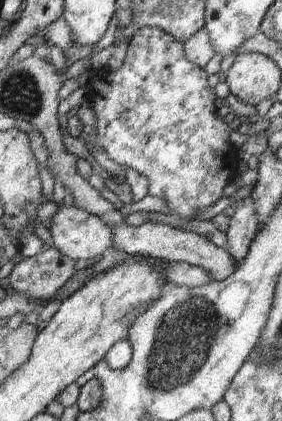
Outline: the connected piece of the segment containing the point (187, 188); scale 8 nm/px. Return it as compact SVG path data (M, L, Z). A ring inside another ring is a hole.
M142 27L135 32L135 35L128 41L129 48L127 48L127 57L119 70L115 72L108 71L107 67L92 69L93 76L87 83L84 89L86 90L87 100L92 104L93 111L95 112L95 131L96 138L89 141L83 134L78 134L85 139L85 144L90 150L93 148L92 144L96 143L106 153L106 156L114 161L116 164L125 165L127 169L133 169L135 172L145 176L149 181L148 195L159 197L165 200L168 212L171 215L177 216L183 222L193 222L201 219L201 216L209 206L215 204L219 199L224 198L223 192L227 185L235 179L235 164L239 162L237 156L233 156L233 152L237 151L235 146L231 146L230 136L234 129L237 129L238 121L228 125L222 117L217 115L216 112L216 93L209 87L208 75L204 69L194 66L191 62L187 61L184 54L184 47L176 39L173 39L167 32L158 27Z

